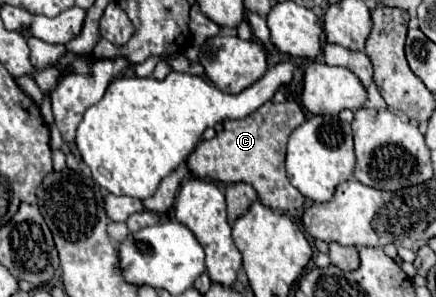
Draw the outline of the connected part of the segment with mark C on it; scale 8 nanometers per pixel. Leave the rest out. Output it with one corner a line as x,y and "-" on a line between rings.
297,101
285,103
265,103
255,113
239,121
225,121
225,129
217,133
211,141
201,141
197,149
189,155
187,165
191,175
217,181
217,183
237,183
245,181
255,187
259,199
273,207
275,211
299,209
305,197
289,183
285,173
285,149
291,131
295,131
307,119
303,107

